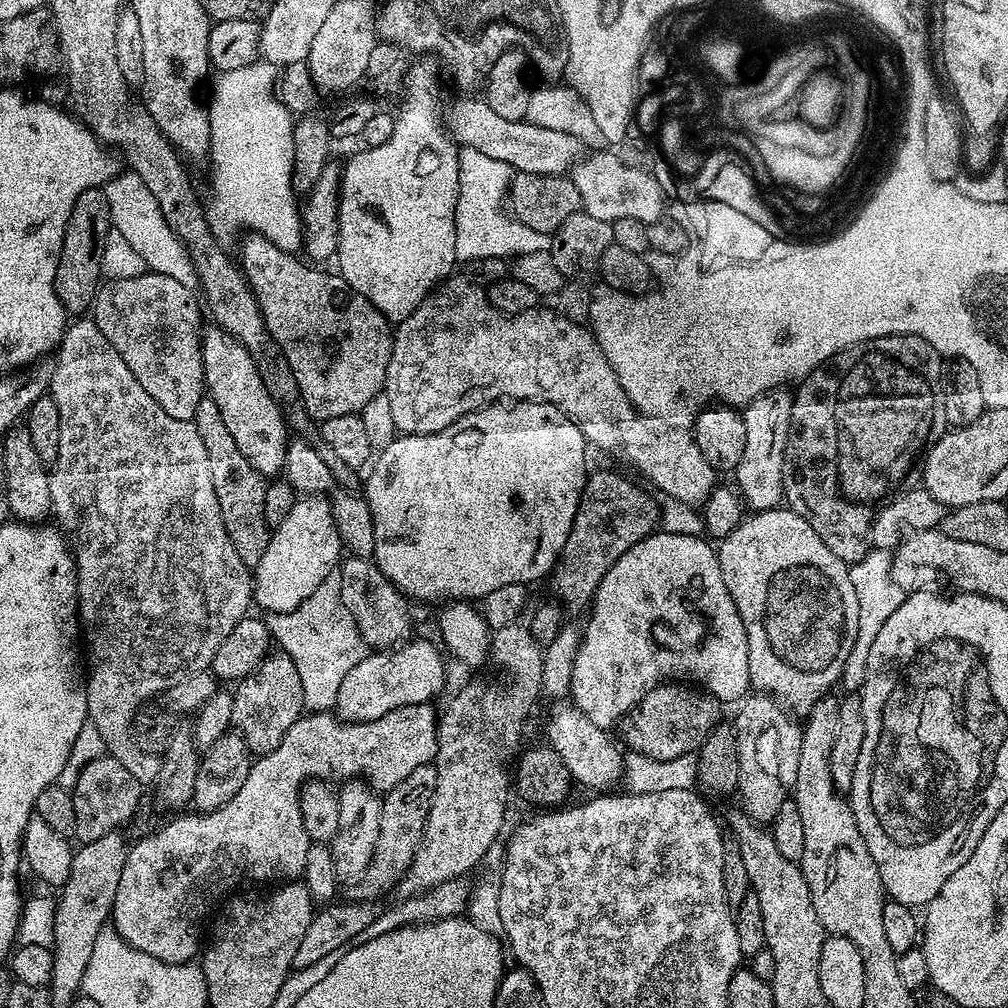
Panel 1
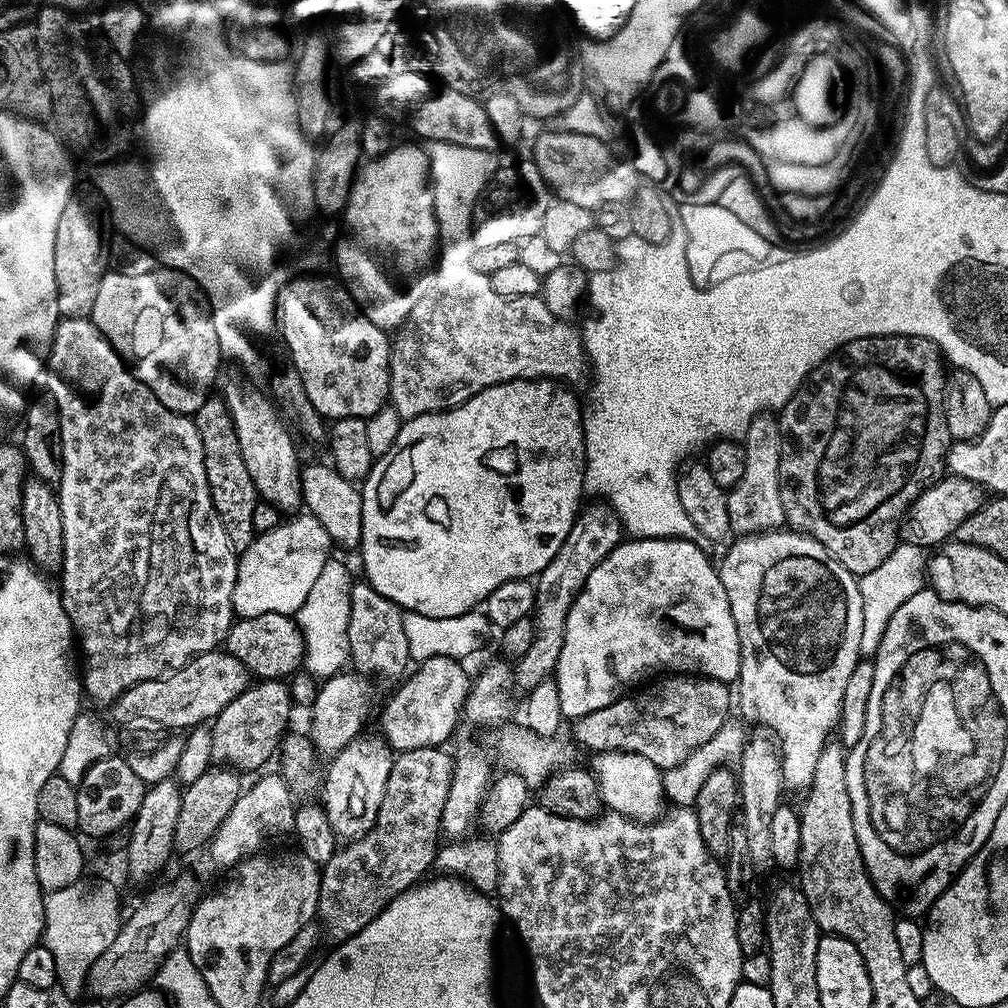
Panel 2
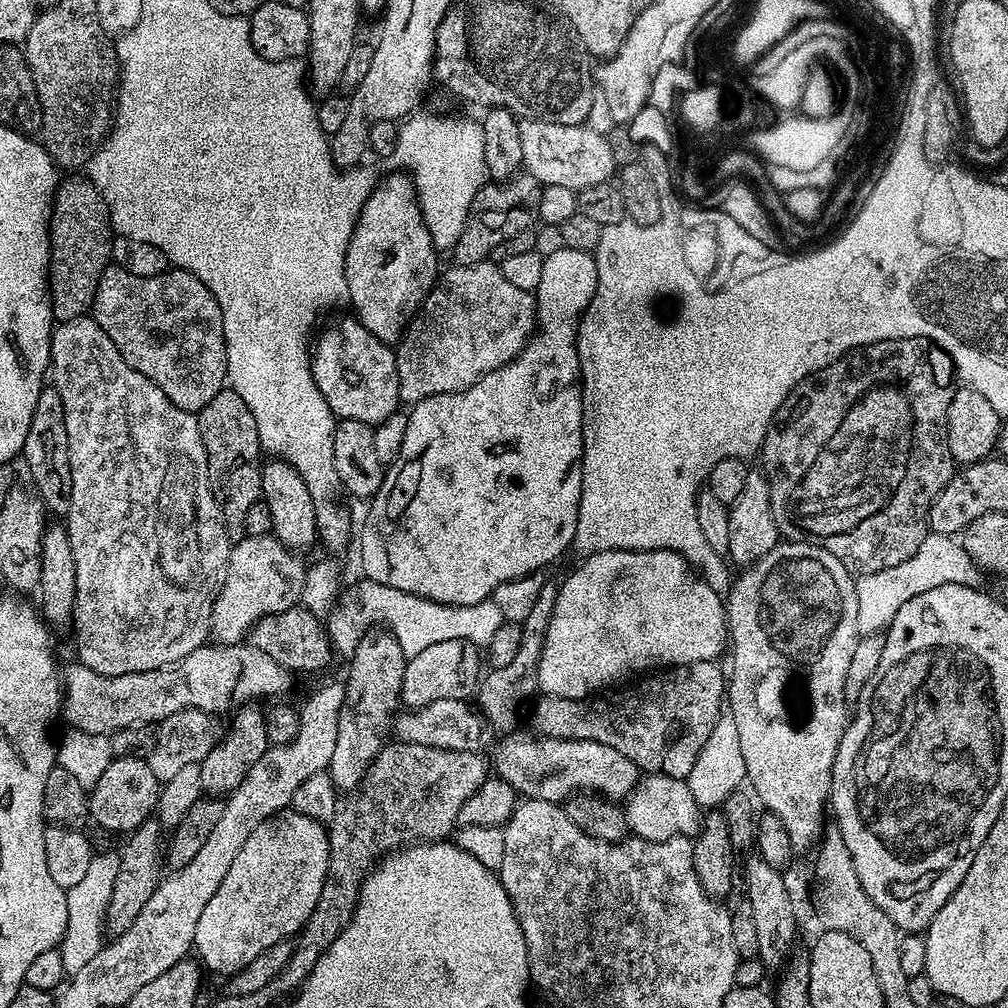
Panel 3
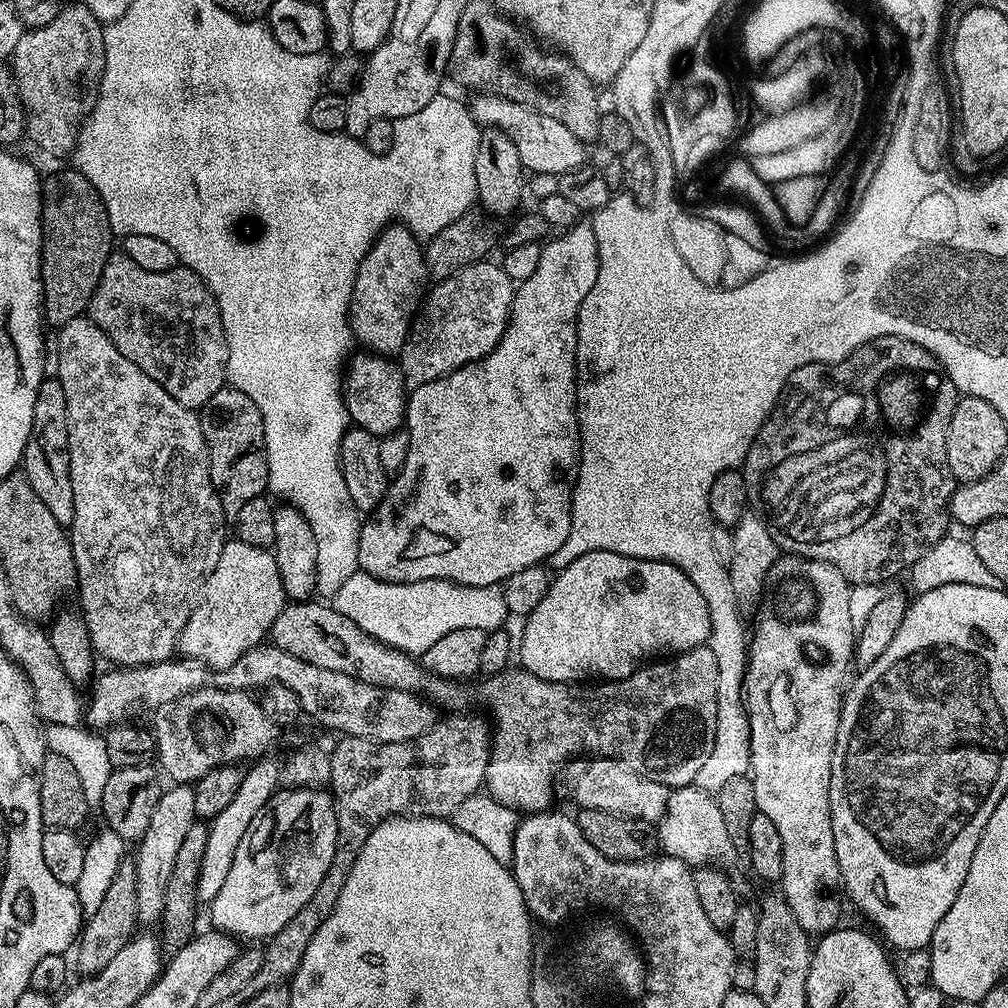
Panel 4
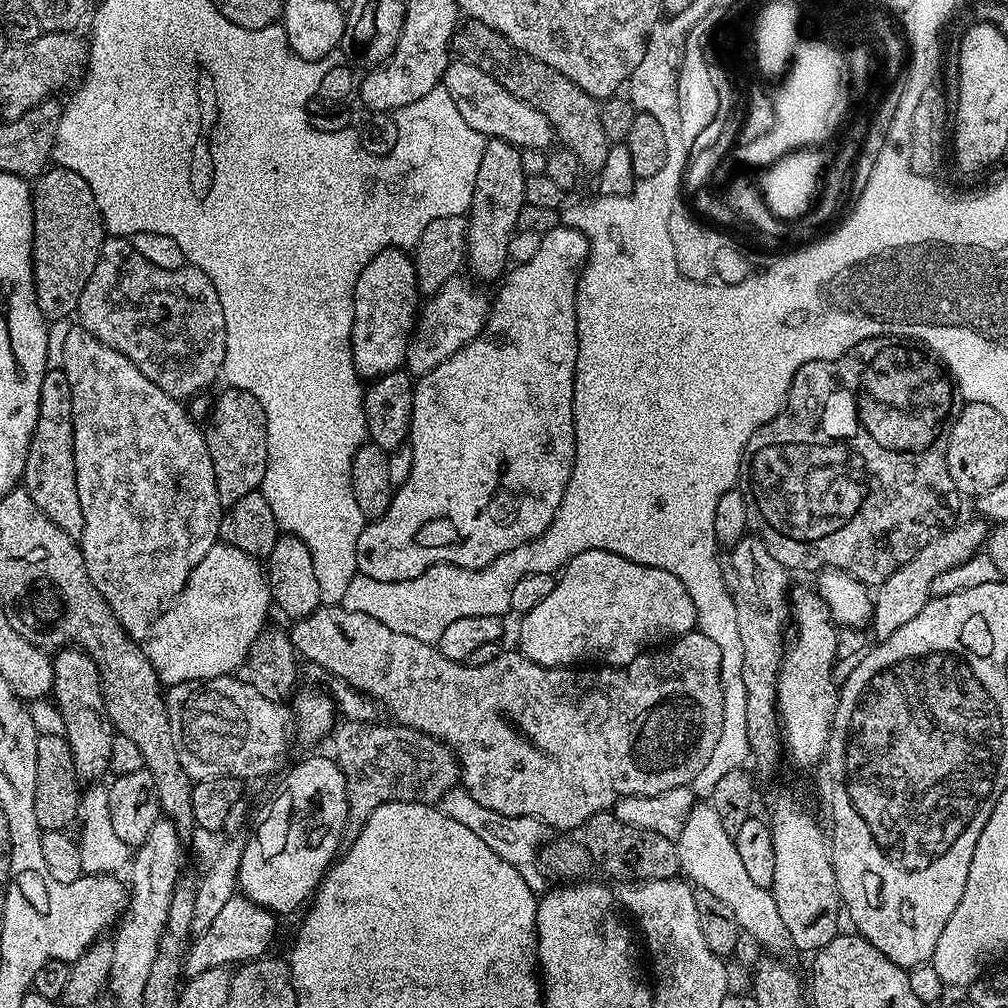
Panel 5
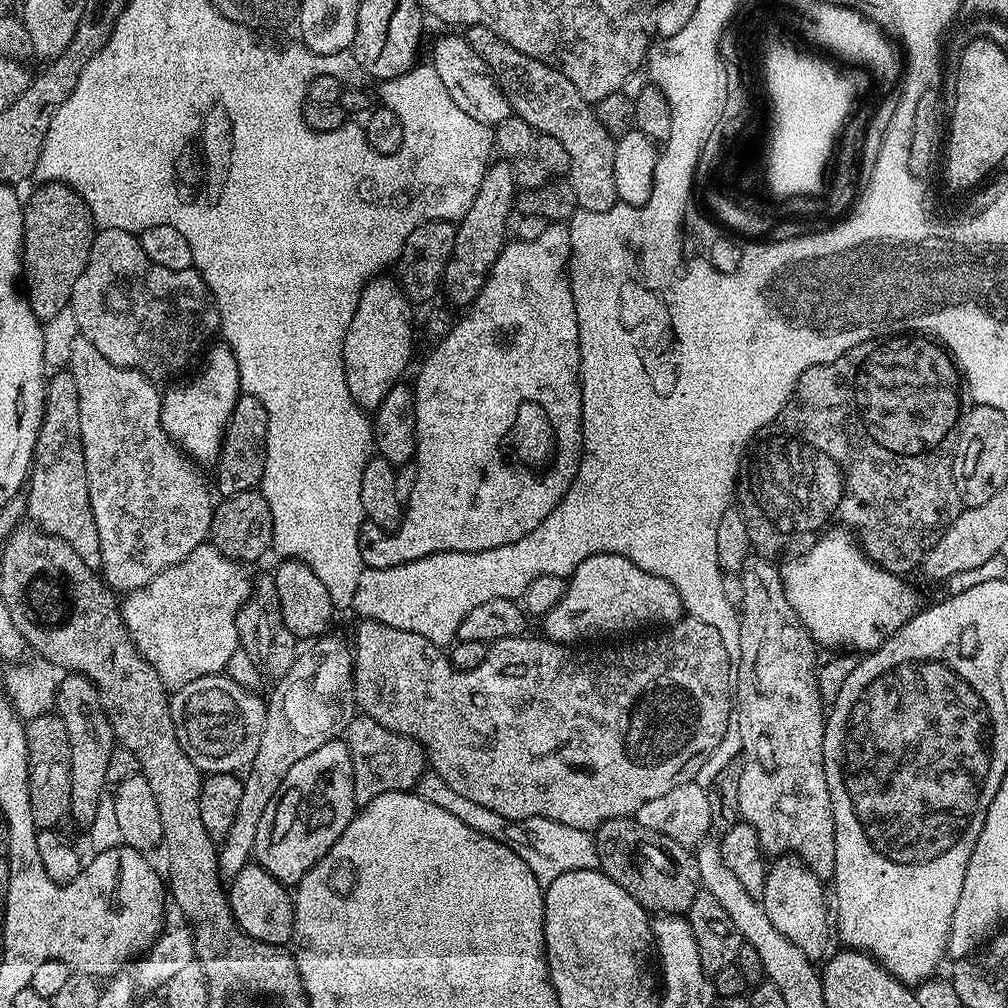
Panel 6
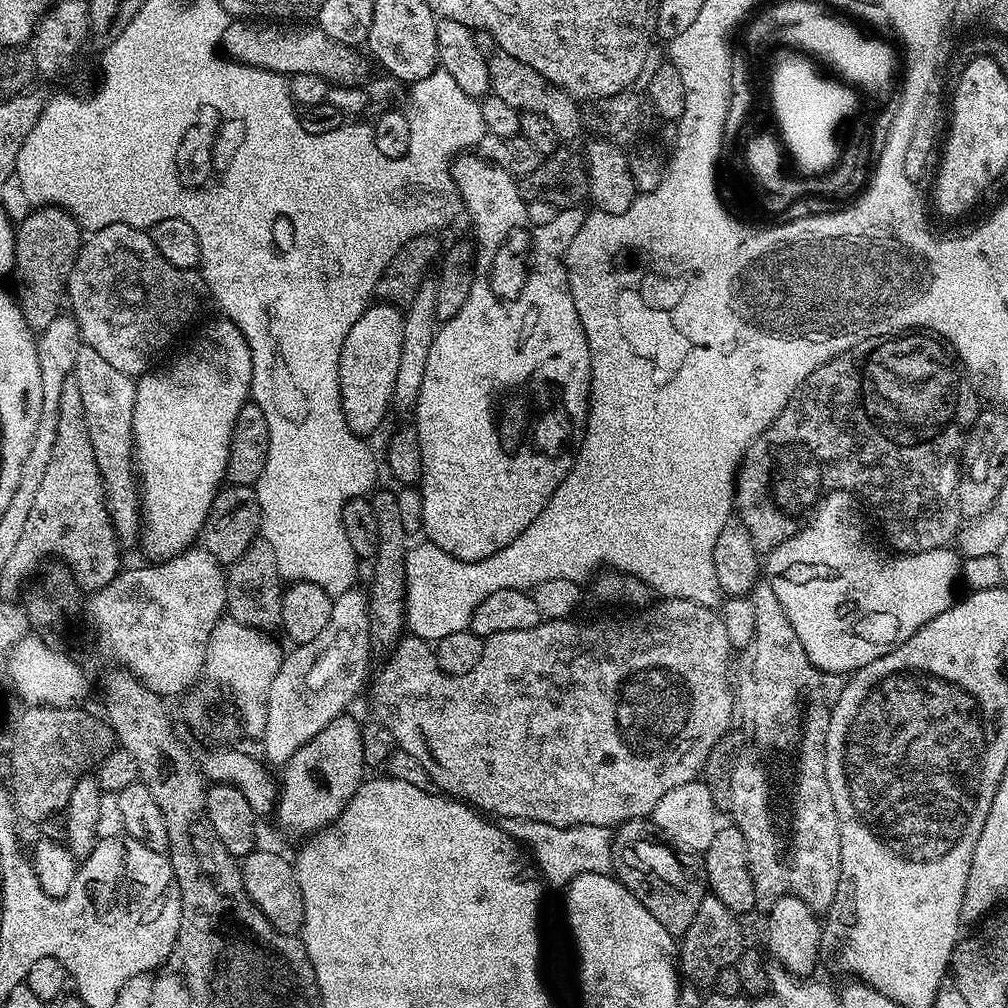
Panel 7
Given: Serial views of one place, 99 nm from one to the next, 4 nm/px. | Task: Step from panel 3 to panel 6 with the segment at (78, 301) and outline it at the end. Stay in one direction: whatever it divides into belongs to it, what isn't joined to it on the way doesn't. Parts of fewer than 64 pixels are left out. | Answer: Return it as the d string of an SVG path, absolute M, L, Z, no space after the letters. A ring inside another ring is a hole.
M58 180L41 183L29 194L24 205L24 250L22 253L22 284L26 289L26 299L30 310L41 322L54 318L63 307L71 305L74 282L78 282L78 274L86 266L92 249L92 239L97 229L92 223L92 215L86 202L76 193L75 188L66 186Z

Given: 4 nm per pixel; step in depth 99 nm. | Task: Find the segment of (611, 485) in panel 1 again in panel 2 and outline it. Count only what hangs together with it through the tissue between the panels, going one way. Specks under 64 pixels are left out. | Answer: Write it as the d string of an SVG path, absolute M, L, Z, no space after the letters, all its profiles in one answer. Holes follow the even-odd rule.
M603 502L588 503L581 507L558 554L554 554L554 558L550 558L550 562L540 571L539 576L535 577L536 637L530 650L526 650L526 654L522 654L522 658L515 661L514 684L517 689L534 688L555 673L558 654L562 654L562 642L566 638L566 618L570 615L570 608L574 606L582 586L586 586L590 570L594 570L594 566L598 566L598 562L602 562L602 558L606 558L606 554L610 554L610 550L614 550L622 542L622 529L616 511Z

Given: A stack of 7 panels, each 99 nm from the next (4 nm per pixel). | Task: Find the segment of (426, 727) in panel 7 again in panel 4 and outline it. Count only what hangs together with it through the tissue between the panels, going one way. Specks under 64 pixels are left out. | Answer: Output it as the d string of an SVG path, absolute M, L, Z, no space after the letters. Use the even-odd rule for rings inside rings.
M288 602L283 610L274 618L270 633L271 643L276 647L294 654L294 658L302 658L319 668L326 670L338 670L347 676L356 676L365 680L367 684L377 684L380 688L397 688L403 692L414 692L427 698L433 705L452 704L460 696L461 685L454 680L446 680L442 676L433 674L425 668L417 657L409 656L382 641L375 640L368 633L364 633L350 618L344 617L333 606L324 604L312 604L313 602ZM707 646L692 648L688 652L679 653L671 658L661 659L659 662L649 662L642 668L636 669L625 680L610 680L607 682L592 682L585 686L580 682L563 684L562 682L550 682L538 678L534 674L523 670L505 670L498 676L491 677L484 688L484 700L492 711L491 723L494 725L492 732L492 753L488 759L488 769L484 775L487 795L492 796L498 803L507 808L514 808L521 814L533 812L547 812L552 804L552 779L557 779L558 773L565 763L581 754L595 754L596 756L610 756L628 764L630 770L642 774L642 778L650 778L650 782L662 782L668 789L684 788L693 783L702 770L706 758L710 758L710 750L714 750L714 734L718 726L718 662L714 658L714 650Z

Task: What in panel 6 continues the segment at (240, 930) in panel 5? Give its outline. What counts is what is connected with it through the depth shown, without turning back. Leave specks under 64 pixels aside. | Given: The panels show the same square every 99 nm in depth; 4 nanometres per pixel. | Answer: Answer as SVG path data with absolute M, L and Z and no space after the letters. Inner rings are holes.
M250 862L227 885L228 905L236 924L250 938L267 944L287 945L294 930L293 893L285 884L278 882L269 872L255 862Z

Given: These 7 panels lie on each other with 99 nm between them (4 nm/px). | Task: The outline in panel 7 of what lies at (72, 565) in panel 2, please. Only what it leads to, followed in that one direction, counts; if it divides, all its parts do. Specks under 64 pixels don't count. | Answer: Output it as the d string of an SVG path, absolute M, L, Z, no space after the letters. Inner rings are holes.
M81 343L78 354L74 358L72 375L78 382L78 394L82 394L82 410L86 418L86 426L90 434L90 446L94 446L94 458L98 462L100 477L104 480L104 495L108 501L108 512L112 516L112 525L116 527L116 535L121 541L128 542L141 535L140 493L138 477L134 467L134 449L132 447L132 415L134 414L134 394L136 380L122 374L122 370L114 370L110 362L104 361L98 353L90 350L90 346Z

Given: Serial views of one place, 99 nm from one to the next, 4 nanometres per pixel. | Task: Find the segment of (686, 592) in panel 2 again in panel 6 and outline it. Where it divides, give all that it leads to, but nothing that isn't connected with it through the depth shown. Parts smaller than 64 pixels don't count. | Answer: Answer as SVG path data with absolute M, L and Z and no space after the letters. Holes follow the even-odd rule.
M594 554L586 558L572 571L571 576L567 577L567 581L562 602L558 602L554 610L542 617L543 635L556 644L576 646L579 645L579 640L592 640L595 636L608 636L611 632L632 632L635 628L652 630L657 626L671 626L685 615L684 603L682 598L678 598L678 590L674 590L674 586L670 586L666 578L658 578L658 574L646 574L642 566L634 566L630 558L622 558L618 554Z

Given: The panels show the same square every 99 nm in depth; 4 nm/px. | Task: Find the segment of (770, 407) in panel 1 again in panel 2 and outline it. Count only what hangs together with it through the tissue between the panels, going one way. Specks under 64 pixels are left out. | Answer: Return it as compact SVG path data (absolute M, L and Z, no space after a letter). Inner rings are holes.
M772 414L756 416L754 422L750 422L748 435L742 443L746 450L746 471L742 478L738 478L734 487L727 489L730 526L737 537L770 532L779 529L785 523L780 489L782 438L779 419Z

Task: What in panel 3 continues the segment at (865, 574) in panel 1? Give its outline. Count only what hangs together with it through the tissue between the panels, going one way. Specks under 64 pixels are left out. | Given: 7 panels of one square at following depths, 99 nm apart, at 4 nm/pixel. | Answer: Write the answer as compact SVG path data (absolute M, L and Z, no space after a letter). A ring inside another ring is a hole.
M937 532L924 537L922 546L906 558L906 562L898 562L898 566L890 566L890 570L878 570L874 574L866 574L856 580L858 594L858 630L861 636L875 636L887 629L894 614L910 602L918 594L926 594L926 590L934 590L934 586L947 584L965 584L967 588L980 588L982 570L966 554L956 536L943 536Z

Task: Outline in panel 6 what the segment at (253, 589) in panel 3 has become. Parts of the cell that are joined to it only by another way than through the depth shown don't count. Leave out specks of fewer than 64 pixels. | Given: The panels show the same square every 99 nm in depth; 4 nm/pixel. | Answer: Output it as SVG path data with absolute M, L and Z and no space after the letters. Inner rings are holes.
M205 542L186 557L182 562L162 570L146 586L136 588L123 597L120 614L124 625L132 635L137 650L158 670L165 688L175 690L194 682L203 676L223 673L230 658L240 648L240 639L236 629L236 615L254 587L253 577L247 576L245 565L226 558L211 542Z

